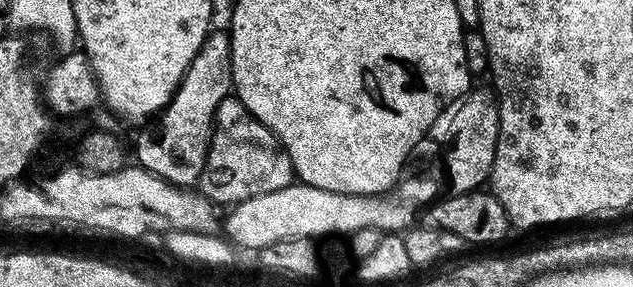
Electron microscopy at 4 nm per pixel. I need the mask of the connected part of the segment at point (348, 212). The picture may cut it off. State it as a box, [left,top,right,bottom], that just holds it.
[223,181,414,251]

